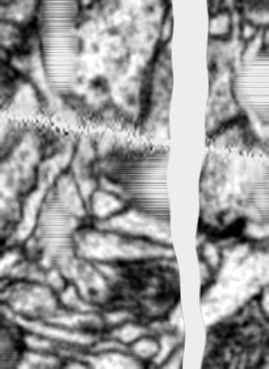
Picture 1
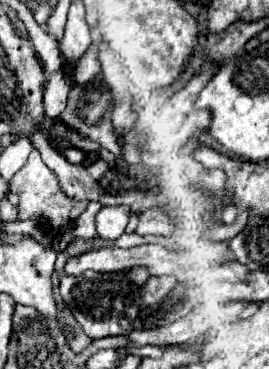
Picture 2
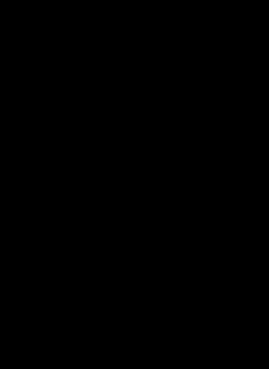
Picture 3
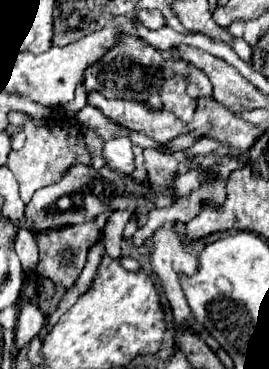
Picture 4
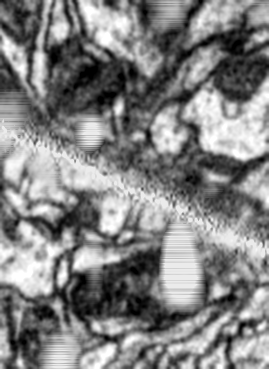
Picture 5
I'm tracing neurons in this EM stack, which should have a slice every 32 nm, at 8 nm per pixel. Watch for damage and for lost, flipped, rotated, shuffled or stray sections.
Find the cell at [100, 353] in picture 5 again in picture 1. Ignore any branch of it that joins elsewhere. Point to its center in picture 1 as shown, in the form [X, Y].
[142, 349]

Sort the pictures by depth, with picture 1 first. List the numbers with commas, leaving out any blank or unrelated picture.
1, 4, 2, 5

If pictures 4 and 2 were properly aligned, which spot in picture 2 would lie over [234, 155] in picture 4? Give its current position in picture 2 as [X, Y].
[217, 232]

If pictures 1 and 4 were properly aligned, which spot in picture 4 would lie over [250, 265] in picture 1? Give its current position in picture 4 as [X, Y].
[52, 77]

